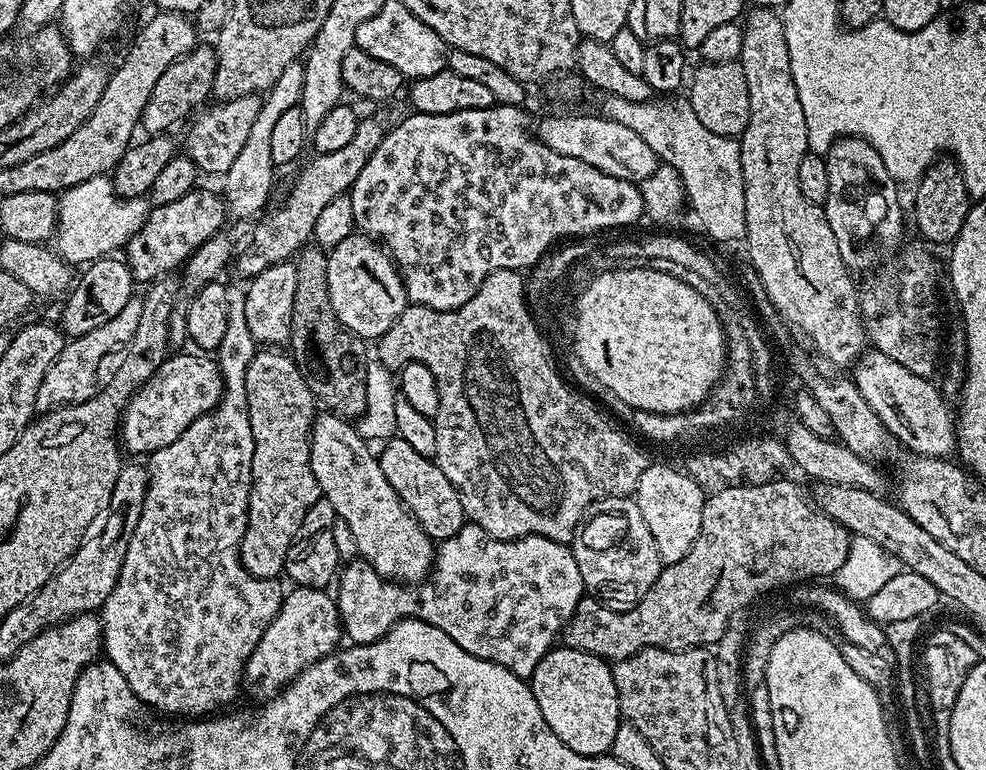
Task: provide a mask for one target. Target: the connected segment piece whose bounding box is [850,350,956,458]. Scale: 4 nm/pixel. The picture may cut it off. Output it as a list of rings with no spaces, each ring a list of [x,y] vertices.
[[[868,350],[851,369],[850,378],[866,398],[866,406],[882,422],[885,433],[909,448],[909,453],[933,458],[948,458],[956,450],[956,424],[954,412],[948,409],[949,401],[939,387],[932,385],[927,376],[910,374],[906,366],[886,358],[886,354]]]

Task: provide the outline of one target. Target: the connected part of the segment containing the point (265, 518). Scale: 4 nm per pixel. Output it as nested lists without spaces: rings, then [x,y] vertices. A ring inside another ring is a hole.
[[[260,350],[256,356],[248,363],[246,370],[246,390],[248,391],[248,417],[250,418],[250,430],[254,434],[254,462],[252,463],[252,485],[250,486],[250,502],[248,503],[248,525],[246,534],[240,543],[240,561],[242,566],[252,576],[260,580],[275,580],[283,573],[286,554],[298,534],[298,526],[302,526],[302,518],[306,518],[306,510],[314,506],[314,502],[322,499],[322,493],[318,486],[318,478],[314,478],[314,470],[310,466],[310,454],[312,453],[312,421],[318,415],[318,401],[313,396],[306,378],[300,373],[300,368],[291,355],[284,350]]]

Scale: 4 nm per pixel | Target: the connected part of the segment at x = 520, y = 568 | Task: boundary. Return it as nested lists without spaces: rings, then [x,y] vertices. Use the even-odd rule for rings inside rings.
[[[465,522],[462,530],[454,534],[454,538],[439,541],[431,572],[423,582],[415,586],[387,580],[365,564],[363,559],[357,558],[343,565],[335,588],[334,599],[340,612],[342,632],[347,639],[349,636],[352,644],[374,642],[385,636],[401,620],[421,620],[450,634],[450,638],[454,638],[454,642],[458,642],[462,650],[486,662],[506,666],[506,670],[510,670],[515,676],[525,678],[530,678],[540,659],[552,651],[569,618],[574,614],[580,597],[586,592],[576,555],[569,545],[541,536],[499,540],[486,534],[482,526],[471,522]]]

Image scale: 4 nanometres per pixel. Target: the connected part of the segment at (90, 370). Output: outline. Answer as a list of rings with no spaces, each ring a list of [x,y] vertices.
[[[134,298],[130,302],[126,302],[126,306],[122,306],[122,310],[118,310],[118,314],[114,314],[114,318],[110,318],[110,322],[102,322],[102,326],[90,330],[90,334],[85,336],[71,337],[58,354],[58,358],[53,360],[50,370],[46,370],[46,374],[42,378],[42,386],[38,386],[36,408],[41,413],[45,413],[61,406],[81,404],[92,399],[101,383],[100,376],[96,373],[100,368],[100,363],[111,352],[118,351],[117,353],[119,353],[121,350],[127,349],[128,344],[134,338],[134,330],[138,330],[138,318],[142,318],[143,309],[143,299]]]

